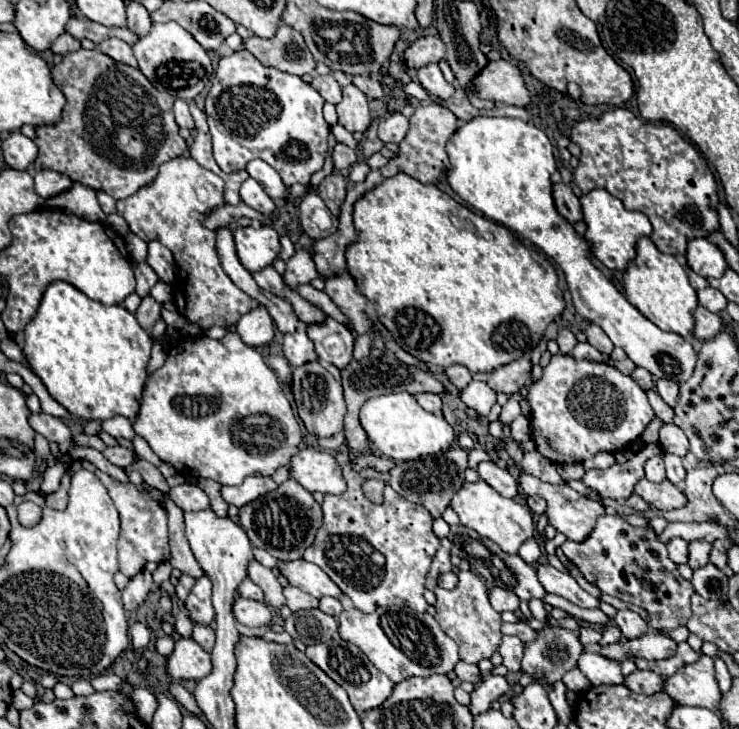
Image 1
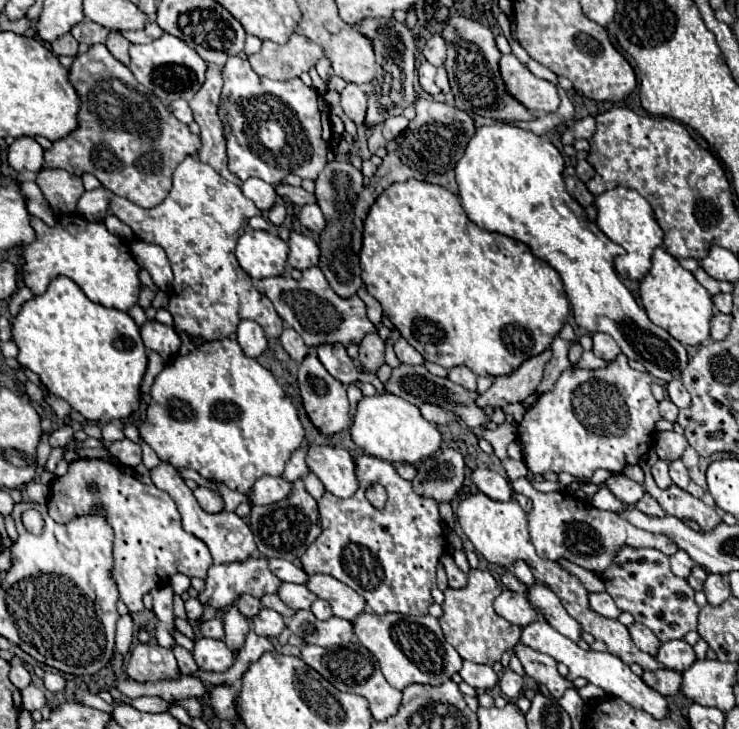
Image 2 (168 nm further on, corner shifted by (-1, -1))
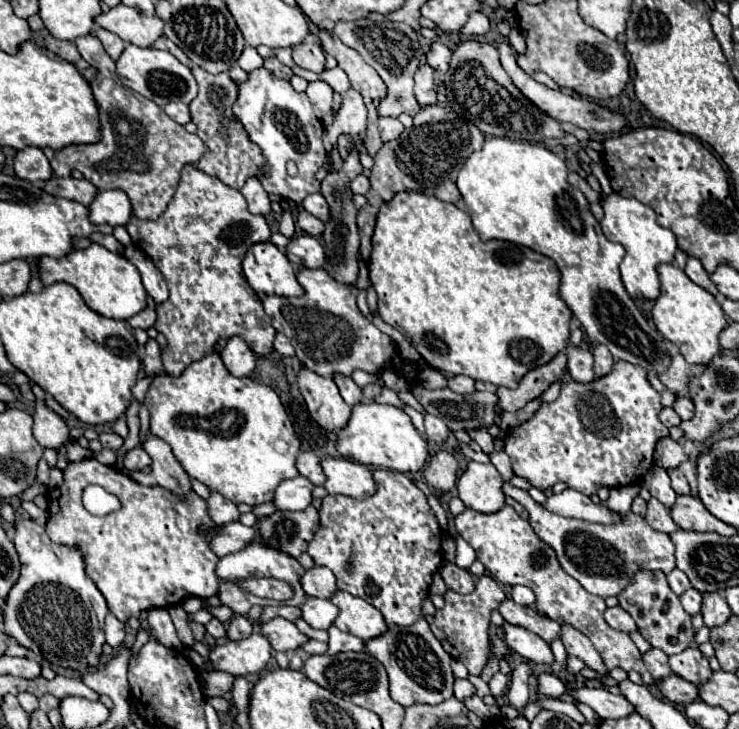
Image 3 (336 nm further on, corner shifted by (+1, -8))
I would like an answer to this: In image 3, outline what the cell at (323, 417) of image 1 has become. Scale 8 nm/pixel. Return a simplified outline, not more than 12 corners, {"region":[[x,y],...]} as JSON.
{"region":[[299,371],[309,415],[339,431],[351,407],[331,377]]}

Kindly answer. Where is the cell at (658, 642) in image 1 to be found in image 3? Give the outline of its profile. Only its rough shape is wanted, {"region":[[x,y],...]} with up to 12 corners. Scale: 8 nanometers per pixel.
{"region":[[695,645],[671,655],[673,673],[703,685],[713,673]]}

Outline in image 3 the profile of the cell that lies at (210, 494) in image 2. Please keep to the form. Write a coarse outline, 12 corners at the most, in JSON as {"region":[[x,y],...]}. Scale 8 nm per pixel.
{"region":[[221,493],[207,499],[217,525],[239,521],[237,505]]}

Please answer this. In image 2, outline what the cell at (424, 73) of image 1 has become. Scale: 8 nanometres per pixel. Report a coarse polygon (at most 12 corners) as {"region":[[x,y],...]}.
{"region":[[421,62],[419,84],[429,94],[441,92],[435,84],[435,66]]}

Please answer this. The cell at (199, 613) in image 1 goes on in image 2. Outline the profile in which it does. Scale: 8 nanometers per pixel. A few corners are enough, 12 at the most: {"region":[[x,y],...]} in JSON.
{"region":[[267,558],[213,564],[199,602],[215,610],[239,594],[277,592]]}

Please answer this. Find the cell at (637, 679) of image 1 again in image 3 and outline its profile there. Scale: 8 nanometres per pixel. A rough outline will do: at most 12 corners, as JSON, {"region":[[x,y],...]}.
{"region":[[679,675],[655,683],[673,703],[693,703],[697,687]]}

